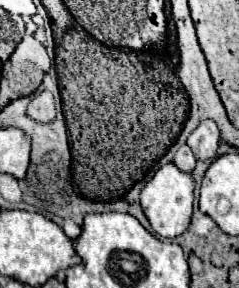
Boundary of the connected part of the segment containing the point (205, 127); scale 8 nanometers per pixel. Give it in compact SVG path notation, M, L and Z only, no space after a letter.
M212 120L200 122L200 126L186 140L196 160L212 160L216 156L218 142L220 142L220 132Z

